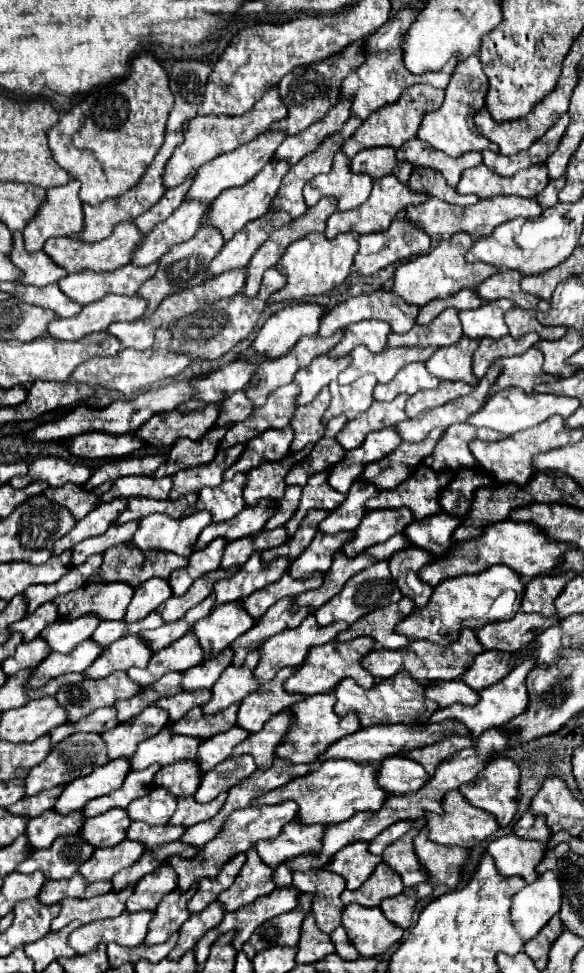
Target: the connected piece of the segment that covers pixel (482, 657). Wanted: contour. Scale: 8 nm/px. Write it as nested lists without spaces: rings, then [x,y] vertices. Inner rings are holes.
[[[486,650],[474,658],[474,664],[462,674],[462,680],[472,690],[480,692],[508,674],[508,654],[498,650]]]

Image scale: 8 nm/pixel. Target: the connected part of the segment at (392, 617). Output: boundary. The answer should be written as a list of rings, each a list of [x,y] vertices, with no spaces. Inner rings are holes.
[[[402,598],[400,602],[374,610],[372,614],[366,614],[364,618],[360,618],[360,622],[354,622],[348,630],[340,632],[336,636],[336,640],[346,642],[358,636],[370,636],[376,644],[380,644],[382,648],[404,648],[406,646],[406,638],[398,636],[394,632],[394,626],[408,616],[414,610],[414,602],[410,598]]]

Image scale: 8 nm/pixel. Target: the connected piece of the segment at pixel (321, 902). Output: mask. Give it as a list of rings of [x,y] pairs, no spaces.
[[[326,868],[294,872],[292,884],[300,892],[314,894],[312,914],[320,930],[330,934],[340,926],[340,914],[344,910],[340,894],[344,890],[344,880],[338,874],[332,874]]]

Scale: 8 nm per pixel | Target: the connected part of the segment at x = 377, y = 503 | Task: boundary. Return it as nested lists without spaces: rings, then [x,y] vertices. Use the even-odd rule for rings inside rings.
[[[420,464],[418,470],[399,486],[378,492],[366,502],[366,510],[380,508],[410,508],[414,520],[438,514],[438,494],[454,478],[454,474],[436,474],[432,468]]]

